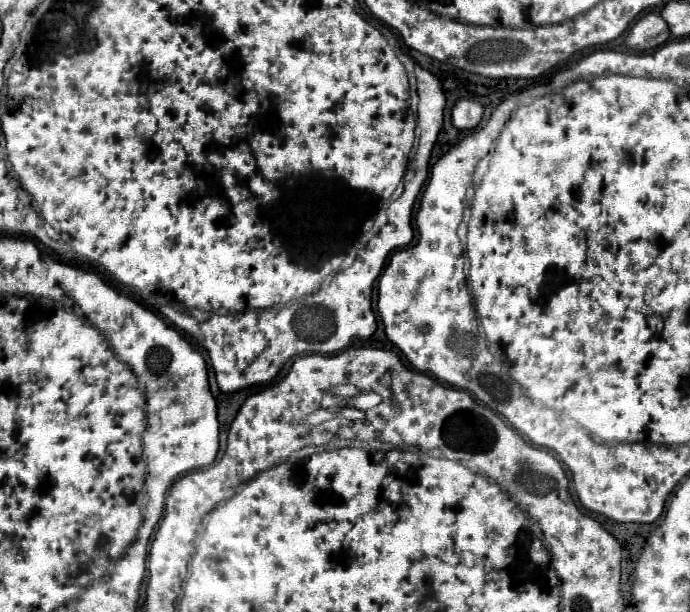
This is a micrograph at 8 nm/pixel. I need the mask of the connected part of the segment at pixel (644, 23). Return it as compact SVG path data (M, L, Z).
M648 12L630 30L626 44L634 50L652 50L670 38L666 20L658 12Z

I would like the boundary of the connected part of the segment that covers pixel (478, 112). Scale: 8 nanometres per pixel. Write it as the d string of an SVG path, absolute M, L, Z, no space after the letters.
M460 98L452 108L452 124L458 130L474 130L482 120L484 108L474 98Z

